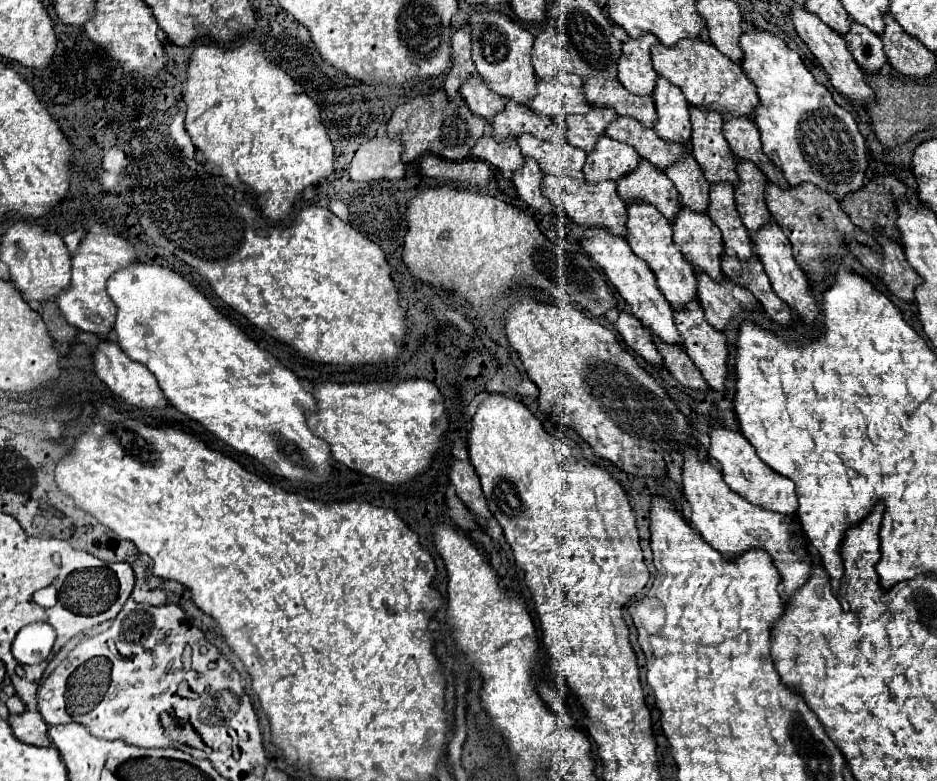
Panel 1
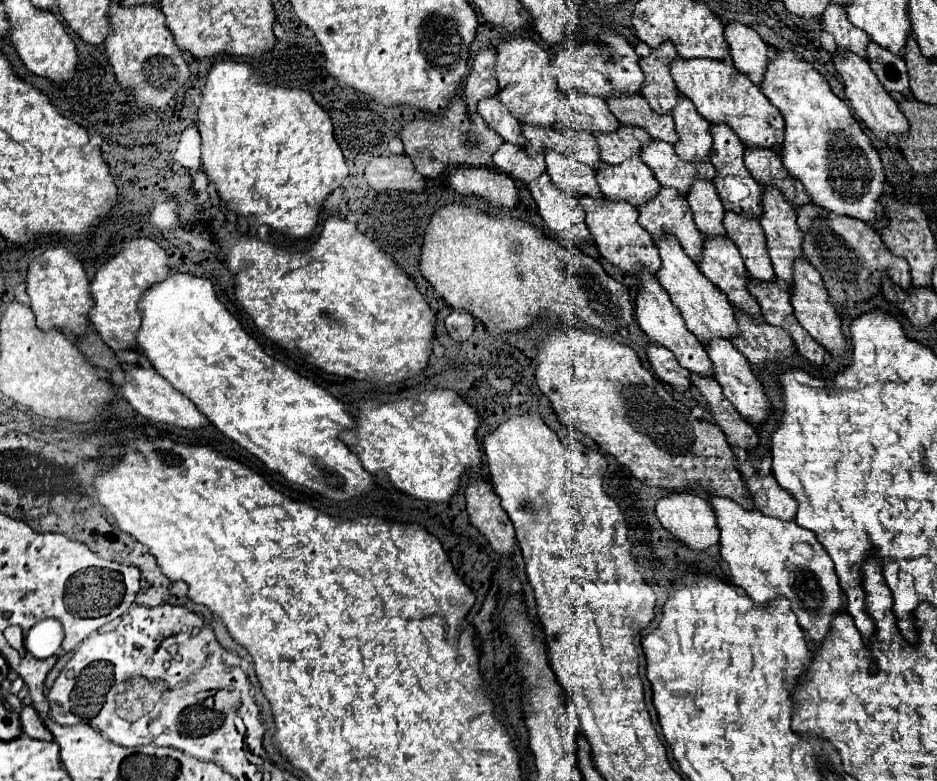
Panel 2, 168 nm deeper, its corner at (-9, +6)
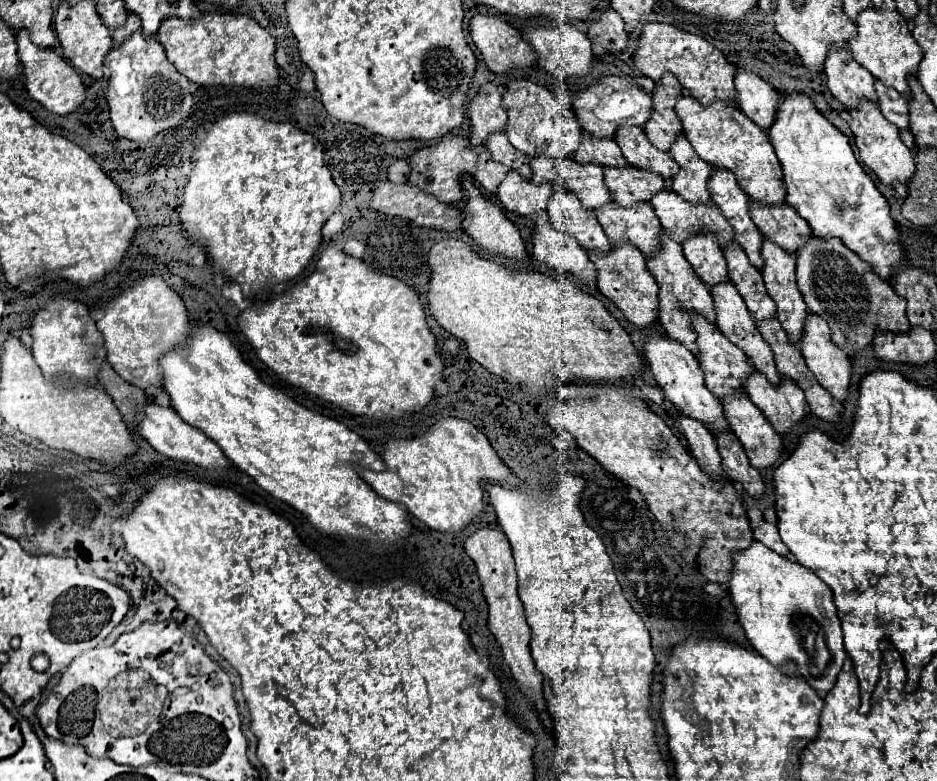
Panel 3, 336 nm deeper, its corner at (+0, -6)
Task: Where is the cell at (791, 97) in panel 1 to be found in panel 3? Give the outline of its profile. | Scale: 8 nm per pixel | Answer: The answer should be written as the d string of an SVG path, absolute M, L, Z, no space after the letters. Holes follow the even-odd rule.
M796 91L780 95L778 111L768 135L784 171L786 203L792 205L796 211L800 211L800 215L812 227L814 235L824 239L840 237L842 243L846 243L846 247L856 251L860 259L870 263L882 279L890 279L898 271L896 267L902 267L903 248L899 242L899 232L896 231L894 219L890 217L890 207L886 199L876 189L870 175L856 161L848 137L816 109L812 97Z

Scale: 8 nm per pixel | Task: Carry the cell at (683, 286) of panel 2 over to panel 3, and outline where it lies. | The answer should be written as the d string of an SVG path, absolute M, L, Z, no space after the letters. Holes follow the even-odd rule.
M688 309L686 315L692 317L692 329L696 333L696 347L698 347L698 363L700 363L700 369L704 373L704 381L706 381L706 387L718 397L722 399L724 395L730 395L730 393L738 393L742 391L742 379L746 379L746 375L750 373L750 363L748 363L748 357L742 353L740 347L734 347L734 343L730 343L722 333L720 329L710 323L704 315L698 315L696 311Z

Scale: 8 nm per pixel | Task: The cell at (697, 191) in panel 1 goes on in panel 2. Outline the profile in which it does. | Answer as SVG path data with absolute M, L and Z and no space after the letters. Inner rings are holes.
M699 179L697 183L693 183L687 201L691 205L697 229L703 235L725 235L725 227L723 227L725 207L721 205L721 199L711 181Z

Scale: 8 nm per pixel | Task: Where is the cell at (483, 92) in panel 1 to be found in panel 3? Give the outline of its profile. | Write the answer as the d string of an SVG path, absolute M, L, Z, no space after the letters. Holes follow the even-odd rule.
M494 131L486 139L486 147L492 153L492 159L496 159L498 163L504 163L510 169L518 171L524 179L532 177L532 169L528 165L528 157L522 155L522 151L518 151L516 147L512 147L512 143L506 139L504 131Z

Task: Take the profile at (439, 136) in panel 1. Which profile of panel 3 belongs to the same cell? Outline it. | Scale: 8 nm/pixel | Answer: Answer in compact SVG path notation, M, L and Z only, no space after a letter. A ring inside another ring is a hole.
M454 133L444 135L434 145L416 149L408 157L408 163L412 169L408 181L412 185L420 187L424 193L434 195L442 203L454 203L454 201L462 199L462 183L466 177L470 177L476 185L480 185L484 195L490 195L490 193L494 193L494 187L498 187L498 183L504 179L504 175L508 171L506 165L492 159L490 151L484 145L474 147L474 145L470 145L470 141L466 137L454 135Z

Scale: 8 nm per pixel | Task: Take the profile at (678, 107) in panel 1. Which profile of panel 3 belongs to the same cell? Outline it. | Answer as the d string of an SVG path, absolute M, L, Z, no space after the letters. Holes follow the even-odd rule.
M682 133L676 135L670 147L670 155L680 165L680 171L672 179L674 189L680 195L686 195L686 199L690 201L708 203L710 193L708 193L706 181L712 175L712 165L698 157L698 153L690 147L690 141Z

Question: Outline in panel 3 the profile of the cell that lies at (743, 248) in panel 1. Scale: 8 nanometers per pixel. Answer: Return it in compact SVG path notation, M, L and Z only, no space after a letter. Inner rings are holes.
M732 241L722 251L728 263L728 277L738 287L738 293L744 297L746 307L752 313L754 321L774 317L776 303L768 295L760 271L748 261L744 249Z

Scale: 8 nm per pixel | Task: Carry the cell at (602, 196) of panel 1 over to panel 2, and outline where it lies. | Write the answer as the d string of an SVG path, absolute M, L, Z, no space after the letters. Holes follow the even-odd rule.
M581 197L579 203L587 213L585 223L587 223L591 235L595 239L599 253L611 265L621 269L625 275L639 275L641 271L649 271L651 275L657 273L659 253L657 253L657 247L651 241L651 235L639 225L639 221L637 221L639 211L635 207L631 207L625 201L615 203L615 201L609 201L609 199L603 199L603 205L597 205L595 199L591 199L591 197Z

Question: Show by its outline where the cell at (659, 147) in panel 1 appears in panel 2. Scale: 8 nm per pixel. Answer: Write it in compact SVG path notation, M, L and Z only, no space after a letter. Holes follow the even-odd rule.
M657 139L643 147L641 159L643 163L647 163L647 167L651 167L659 185L677 189L679 195L687 195L695 179L715 179L715 167L709 161L697 165L687 163L677 157L673 145Z

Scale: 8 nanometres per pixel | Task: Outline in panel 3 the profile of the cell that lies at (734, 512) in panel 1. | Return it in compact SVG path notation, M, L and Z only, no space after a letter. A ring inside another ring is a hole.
M752 541L750 547L746 549L736 549L730 551L732 559L732 569L730 569L730 581L728 581L728 591L730 599L736 607L738 619L746 631L746 637L750 645L764 655L766 659L774 661L774 665L782 665L782 661L792 659L798 663L798 671L802 677L820 693L824 695L830 691L830 687L836 681L838 671L842 669L846 661L846 651L842 643L842 631L840 631L840 619L836 615L836 607L832 601L832 591L818 579L818 575L796 563L794 559L780 555L766 547L764 543Z

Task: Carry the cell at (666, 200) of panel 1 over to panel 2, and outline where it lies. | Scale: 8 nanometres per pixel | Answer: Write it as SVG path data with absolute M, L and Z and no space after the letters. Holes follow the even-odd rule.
M661 187L659 195L649 203L639 207L639 223L651 235L653 243L659 235L675 235L683 251L699 265L699 251L703 249L703 235L695 227L689 203L685 197L677 197L677 193L669 187Z

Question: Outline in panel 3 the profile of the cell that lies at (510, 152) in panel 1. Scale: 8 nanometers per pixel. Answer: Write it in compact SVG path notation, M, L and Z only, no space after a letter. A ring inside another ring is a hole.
M508 171L504 181L498 185L498 201L518 213L518 215L532 215L538 209L546 209L546 199L552 193L552 183L534 185L532 181L524 179L516 171Z

